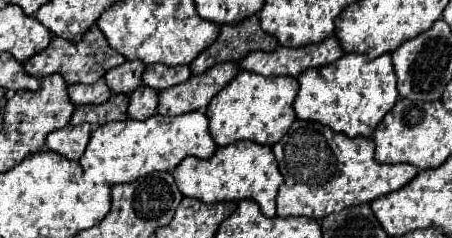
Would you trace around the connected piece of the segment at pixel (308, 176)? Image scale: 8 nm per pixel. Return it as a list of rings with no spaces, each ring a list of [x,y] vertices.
[[[294,121],[290,131],[272,147],[284,183],[278,189],[276,213],[278,217],[304,215],[320,221],[330,213],[338,213],[352,205],[370,203],[376,197],[402,189],[410,183],[418,169],[408,163],[384,165],[374,159],[374,141],[366,137],[350,139],[334,133],[320,123]]]

